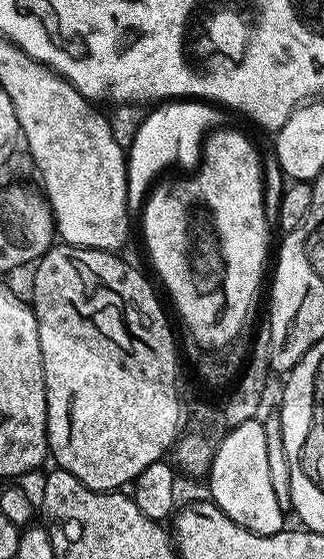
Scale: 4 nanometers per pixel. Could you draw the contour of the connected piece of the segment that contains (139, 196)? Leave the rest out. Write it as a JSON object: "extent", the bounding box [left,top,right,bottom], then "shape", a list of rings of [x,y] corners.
{"extent":[127,100,227,214],"shape":[[[174,100],[151,109],[145,115],[127,153],[127,211],[136,214],[143,209],[145,199],[162,170],[174,164],[186,168],[184,170],[193,169],[201,159],[208,131],[223,127],[227,123],[225,115],[227,113],[221,107],[199,100]]]}

